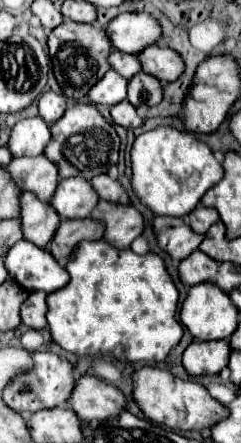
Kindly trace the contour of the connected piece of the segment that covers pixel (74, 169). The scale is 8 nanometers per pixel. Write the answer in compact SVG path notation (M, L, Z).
M79 101L67 109L57 123L51 125L51 141L43 153L59 167L61 177L81 175L85 179L93 179L95 175L107 173L109 167L117 163L119 135L95 105Z

